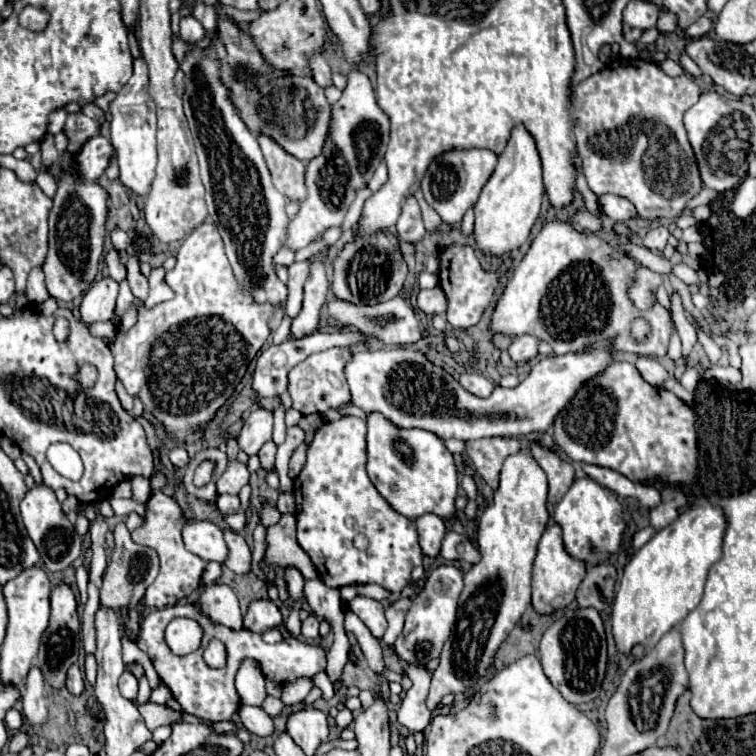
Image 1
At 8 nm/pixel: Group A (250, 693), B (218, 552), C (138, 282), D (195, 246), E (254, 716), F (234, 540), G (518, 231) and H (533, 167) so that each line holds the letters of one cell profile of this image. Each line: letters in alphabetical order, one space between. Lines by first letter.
A
B
C
D
E
F
G H

